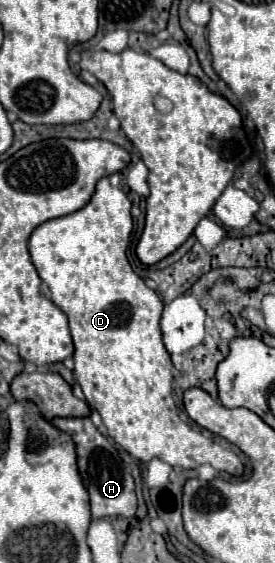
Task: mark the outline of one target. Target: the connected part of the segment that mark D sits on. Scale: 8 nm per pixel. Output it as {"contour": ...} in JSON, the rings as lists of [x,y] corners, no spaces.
{"contour":[[[101,178],[95,186],[95,192],[91,196],[91,200],[77,212],[73,214],[67,214],[67,216],[61,216],[61,218],[53,218],[53,220],[47,220],[43,224],[39,224],[31,238],[29,238],[29,254],[31,254],[31,262],[33,266],[37,268],[37,274],[39,278],[49,286],[51,290],[51,300],[67,314],[69,318],[69,330],[71,330],[71,336],[73,336],[73,344],[75,344],[75,354],[73,354],[73,360],[75,360],[75,368],[73,368],[73,374],[75,374],[75,380],[79,382],[83,394],[85,394],[85,400],[89,404],[93,404],[93,408],[101,414],[101,420],[109,432],[109,436],[119,444],[123,446],[131,456],[139,458],[141,462],[147,462],[151,458],[159,458],[171,466],[181,466],[181,468],[197,468],[201,464],[211,464],[215,470],[225,470],[229,474],[235,474],[235,476],[241,476],[243,474],[243,464],[239,460],[239,456],[231,450],[225,450],[221,444],[217,444],[215,440],[211,440],[207,434],[203,432],[195,432],[189,424],[181,422],[179,420],[179,414],[177,414],[177,408],[175,408],[175,402],[173,402],[173,364],[171,364],[171,358],[163,346],[163,340],[161,340],[161,328],[159,328],[159,318],[161,318],[161,312],[163,312],[163,302],[161,298],[157,296],[155,290],[151,290],[129,266],[127,262],[127,244],[129,244],[129,236],[131,236],[131,230],[133,230],[133,220],[131,220],[131,202],[129,198],[125,196],[125,192],[117,186],[111,186],[107,178]]]}

